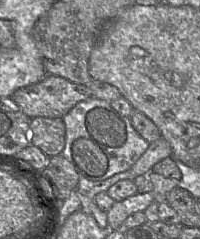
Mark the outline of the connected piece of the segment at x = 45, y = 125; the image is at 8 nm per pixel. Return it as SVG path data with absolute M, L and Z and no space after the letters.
M62 118L30 119L30 143L49 157L62 153L65 146L65 125Z

